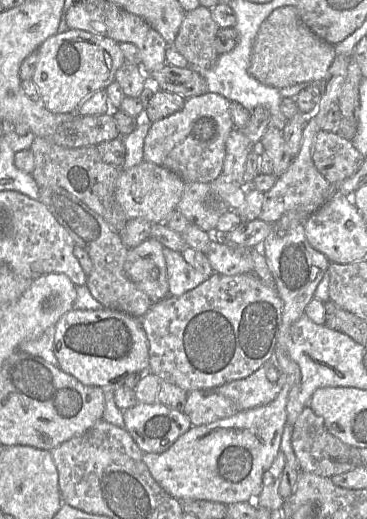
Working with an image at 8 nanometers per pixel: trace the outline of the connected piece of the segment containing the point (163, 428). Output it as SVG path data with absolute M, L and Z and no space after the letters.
M137 403L123 410L125 429L144 453L162 453L192 426L189 418L162 403Z

